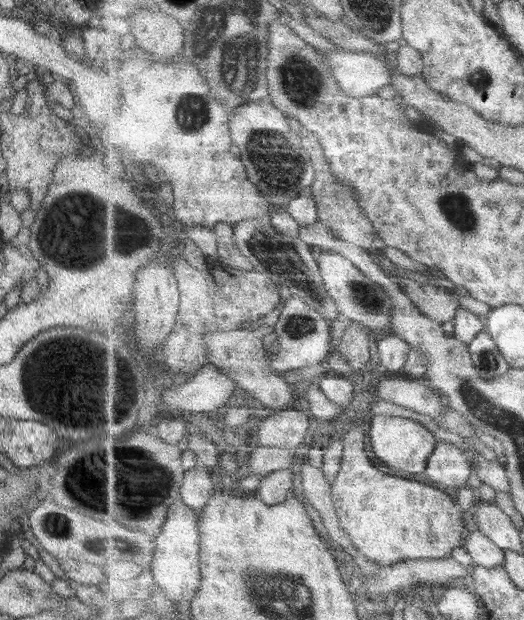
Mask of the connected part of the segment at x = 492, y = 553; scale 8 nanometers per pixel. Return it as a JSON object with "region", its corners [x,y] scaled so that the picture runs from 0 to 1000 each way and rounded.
{"region":[[[912,853],[889,861],[882,882],[901,898],[903,910],[943,916],[964,910],[964,887]]]}

